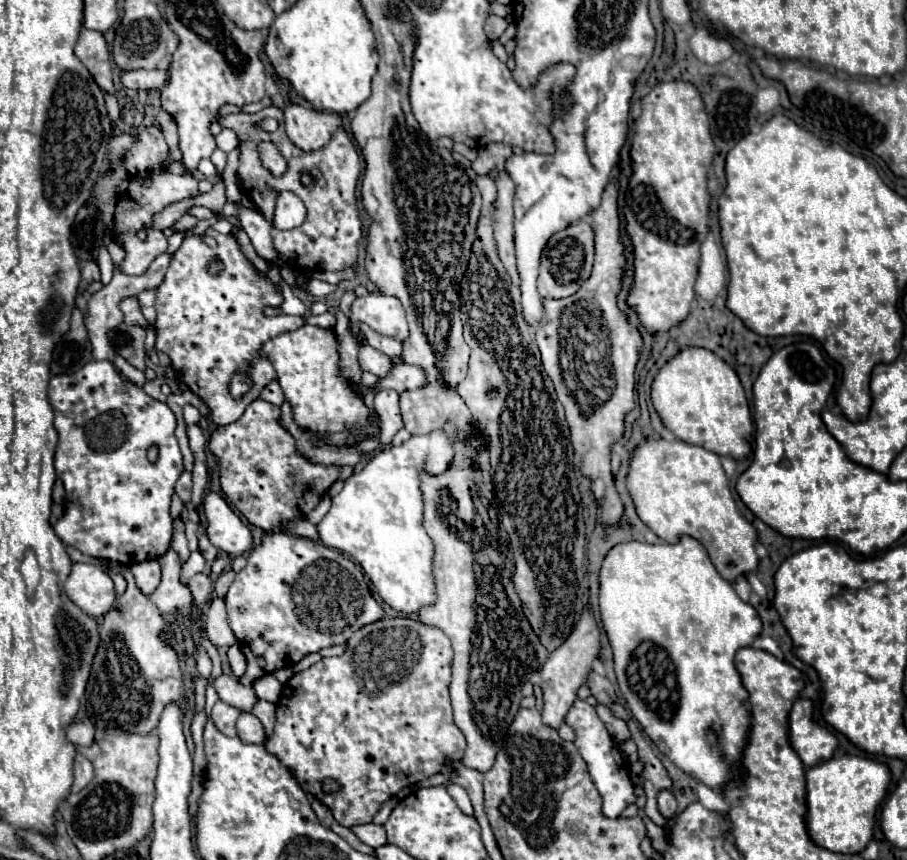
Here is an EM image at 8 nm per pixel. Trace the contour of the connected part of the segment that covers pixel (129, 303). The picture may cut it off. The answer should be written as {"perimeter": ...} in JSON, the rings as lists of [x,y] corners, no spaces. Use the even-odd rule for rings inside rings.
{"perimeter":[[[133,298],[123,300],[123,302],[121,302],[121,310],[123,310],[123,314],[125,314],[125,322],[127,322],[127,324],[139,324],[139,326],[147,328],[147,322],[145,322],[145,318],[143,318],[143,314],[141,314],[141,308],[139,308],[137,300],[133,300]]]}

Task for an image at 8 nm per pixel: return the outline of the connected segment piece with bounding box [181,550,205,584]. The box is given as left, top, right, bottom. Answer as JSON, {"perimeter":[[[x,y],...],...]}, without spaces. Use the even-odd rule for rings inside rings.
{"perimeter":[[[197,550],[197,552],[193,552],[191,554],[191,558],[183,564],[183,568],[181,568],[181,582],[189,582],[189,578],[193,576],[193,574],[197,574],[197,572],[203,572],[203,568],[205,568],[205,558],[203,558],[203,554]]]}

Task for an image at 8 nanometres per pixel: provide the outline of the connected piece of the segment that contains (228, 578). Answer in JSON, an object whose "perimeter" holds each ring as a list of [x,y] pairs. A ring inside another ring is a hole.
{"perimeter":[[[229,570],[229,572],[225,572],[225,574],[221,574],[221,576],[217,578],[217,582],[215,582],[215,594],[217,594],[219,598],[225,598],[225,594],[227,594],[227,590],[229,590],[229,584],[233,582],[233,578],[235,578],[235,572],[233,572],[233,570]]]}

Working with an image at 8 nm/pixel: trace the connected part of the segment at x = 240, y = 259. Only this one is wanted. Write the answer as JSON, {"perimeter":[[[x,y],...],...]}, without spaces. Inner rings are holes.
{"perimeter":[[[207,228],[205,236],[215,238],[215,248],[209,248],[201,236],[185,238],[173,254],[163,284],[157,288],[157,350],[171,358],[171,366],[179,380],[209,406],[213,424],[227,426],[241,418],[245,406],[257,400],[269,382],[277,380],[277,372],[269,360],[257,354],[259,348],[269,338],[301,328],[305,320],[287,314],[265,316],[263,310],[267,306],[283,304],[283,292],[269,278],[257,274],[253,264],[243,256],[233,234],[219,234],[217,230]],[[213,260],[223,262],[219,274],[207,272],[207,264]],[[239,368],[251,368],[253,388],[245,398],[233,400],[227,384]]]}

